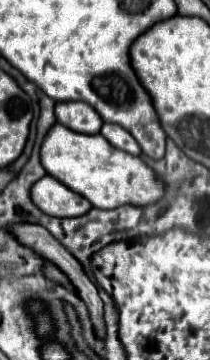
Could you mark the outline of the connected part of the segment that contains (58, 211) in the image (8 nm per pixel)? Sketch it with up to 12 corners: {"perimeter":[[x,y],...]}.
{"perimeter":[[50,175],[30,199],[52,217],[78,217],[92,207]]}

